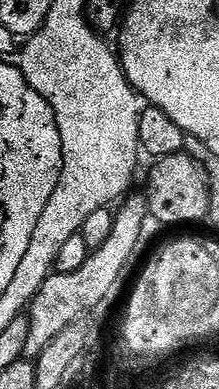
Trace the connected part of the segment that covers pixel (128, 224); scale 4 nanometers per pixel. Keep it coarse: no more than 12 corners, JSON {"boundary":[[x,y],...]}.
{"boundary":[[131,193],[109,241],[73,273],[52,273],[29,308],[23,350],[91,315],[140,248],[147,201]]}

